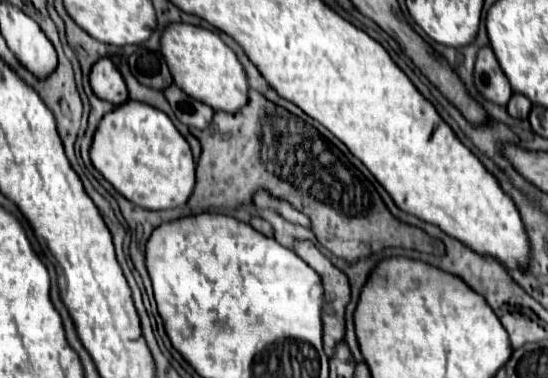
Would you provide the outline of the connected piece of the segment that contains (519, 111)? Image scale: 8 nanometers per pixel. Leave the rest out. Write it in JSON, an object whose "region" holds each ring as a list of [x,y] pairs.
{"region":[[[514,93],[512,99],[510,99],[510,103],[506,105],[506,109],[508,109],[510,117],[514,117],[514,119],[528,119],[528,113],[532,109],[532,103],[524,95]]]}

